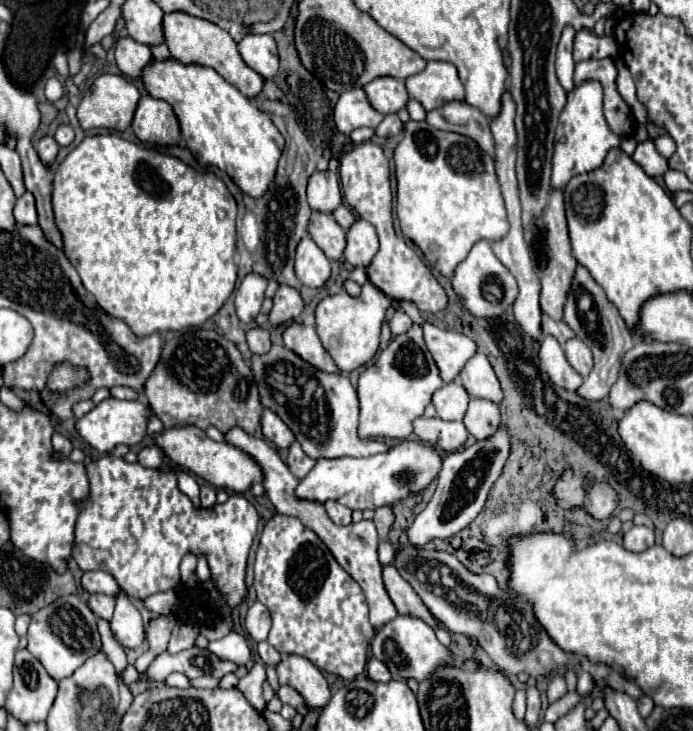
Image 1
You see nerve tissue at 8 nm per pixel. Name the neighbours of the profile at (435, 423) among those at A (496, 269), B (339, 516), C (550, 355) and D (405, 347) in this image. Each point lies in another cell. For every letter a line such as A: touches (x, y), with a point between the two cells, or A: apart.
A: apart
B: apart
C: apart
D: touches (413, 421)

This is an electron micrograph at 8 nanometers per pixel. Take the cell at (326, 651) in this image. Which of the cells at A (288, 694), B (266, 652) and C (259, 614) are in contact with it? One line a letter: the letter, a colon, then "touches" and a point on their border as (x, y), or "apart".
A: apart
B: touches (274, 648)
C: touches (269, 614)

